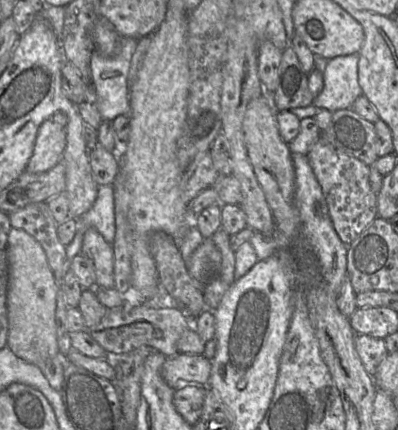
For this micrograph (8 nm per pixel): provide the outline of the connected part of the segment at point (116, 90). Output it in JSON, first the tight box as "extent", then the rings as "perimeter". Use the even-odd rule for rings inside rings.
{"extent":[91,37,137,121],"perimeter":[[[120,37],[120,52],[116,56],[103,56],[96,50],[91,55],[91,83],[102,120],[113,121],[119,115],[130,113],[128,72],[137,42],[132,37]]]}

